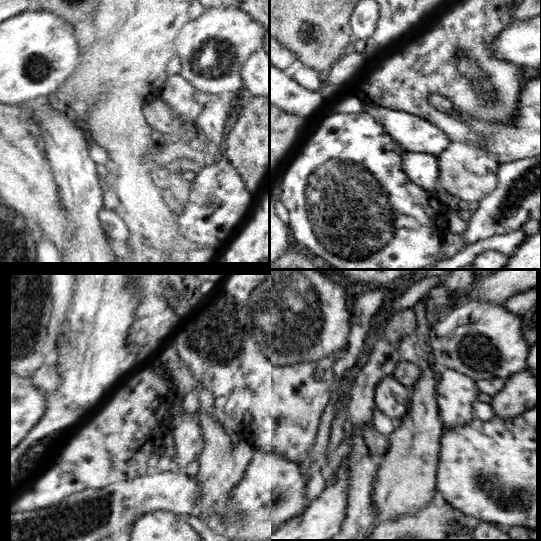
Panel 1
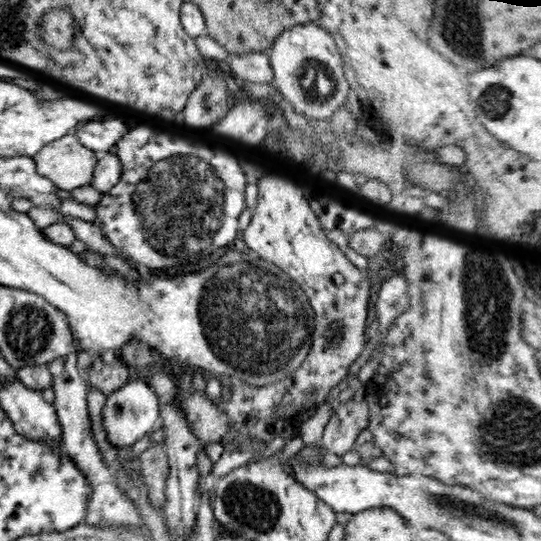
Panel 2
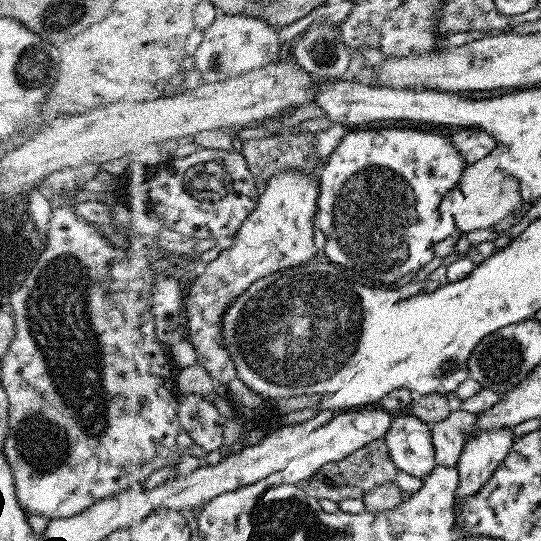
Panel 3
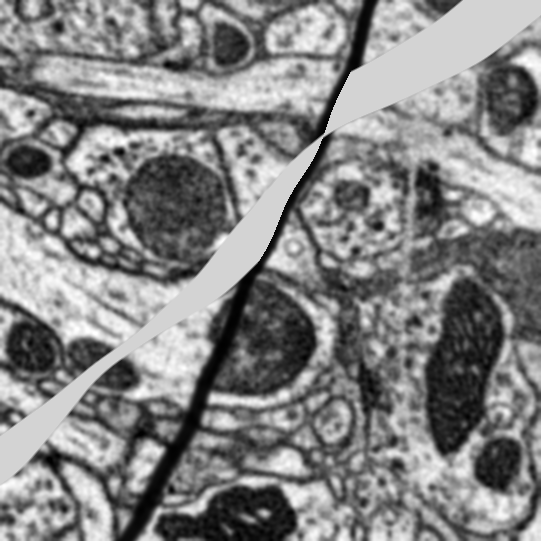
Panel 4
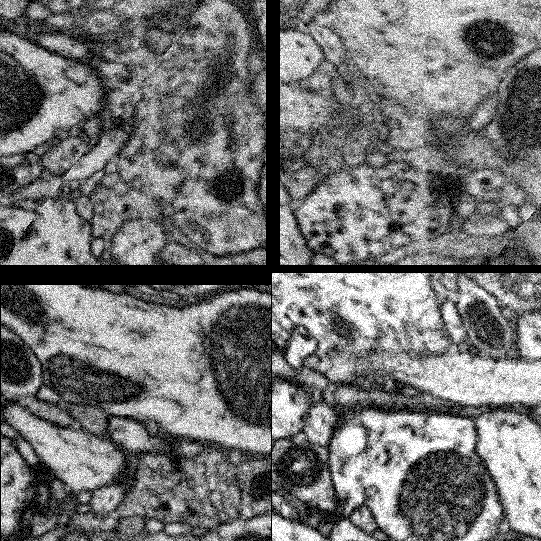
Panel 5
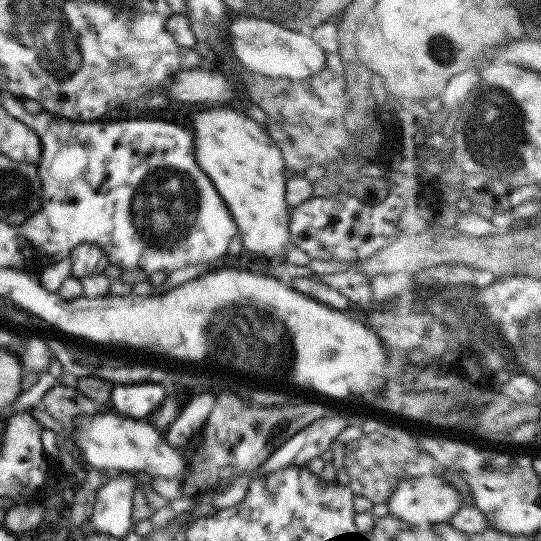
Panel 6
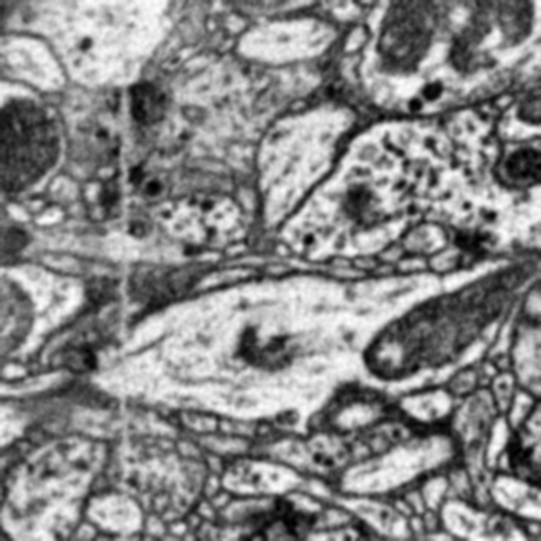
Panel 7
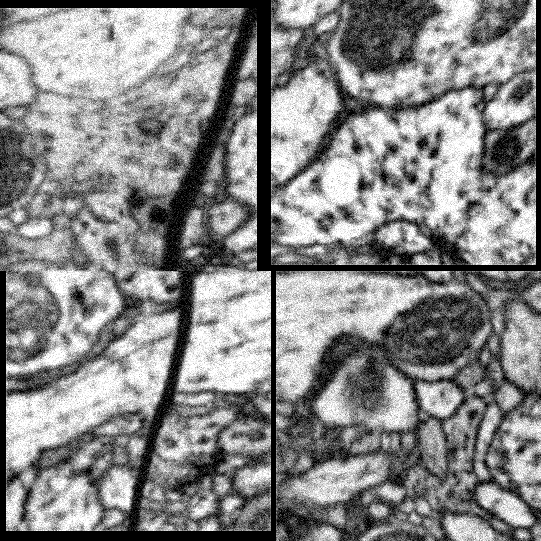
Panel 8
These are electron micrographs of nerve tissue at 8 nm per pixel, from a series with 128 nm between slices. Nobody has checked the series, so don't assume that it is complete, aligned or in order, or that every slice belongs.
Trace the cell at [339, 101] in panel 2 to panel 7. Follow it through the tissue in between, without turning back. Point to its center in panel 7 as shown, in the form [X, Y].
[285, 41]

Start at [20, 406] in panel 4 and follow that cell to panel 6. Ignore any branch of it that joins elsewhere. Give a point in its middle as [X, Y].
[106, 441]

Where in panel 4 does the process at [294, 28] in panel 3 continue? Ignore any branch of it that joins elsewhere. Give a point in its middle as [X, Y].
[191, 43]

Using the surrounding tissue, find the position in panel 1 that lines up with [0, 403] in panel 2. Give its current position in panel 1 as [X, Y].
[524, 407]

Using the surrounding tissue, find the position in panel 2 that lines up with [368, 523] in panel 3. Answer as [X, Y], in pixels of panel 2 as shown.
[168, 509]

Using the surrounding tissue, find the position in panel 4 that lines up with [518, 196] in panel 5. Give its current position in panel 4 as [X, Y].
[495, 203]

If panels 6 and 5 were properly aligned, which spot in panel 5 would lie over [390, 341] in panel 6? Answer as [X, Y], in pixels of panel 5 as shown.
[129, 77]

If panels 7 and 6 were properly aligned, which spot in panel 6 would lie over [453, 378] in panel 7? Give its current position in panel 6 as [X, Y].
[96, 375]

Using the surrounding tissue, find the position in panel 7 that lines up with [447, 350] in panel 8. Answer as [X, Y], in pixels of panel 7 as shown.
[444, 351]

